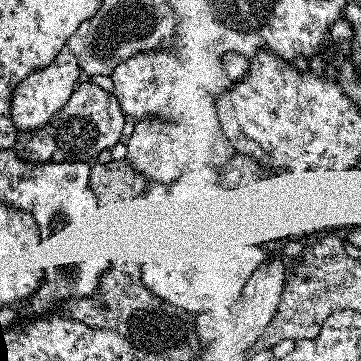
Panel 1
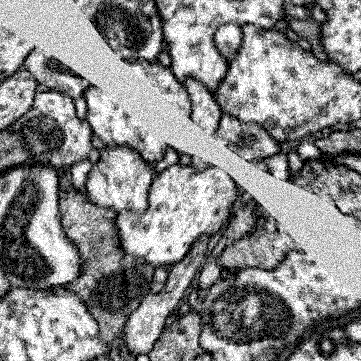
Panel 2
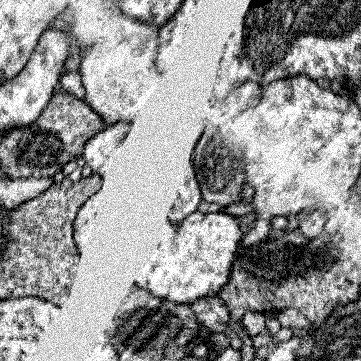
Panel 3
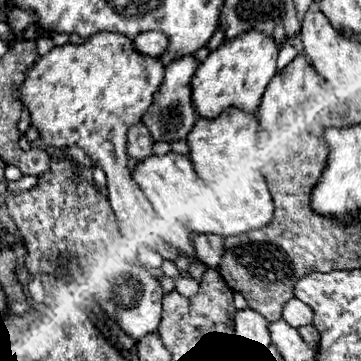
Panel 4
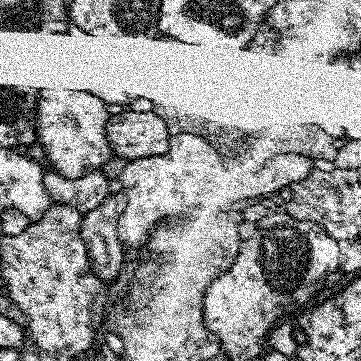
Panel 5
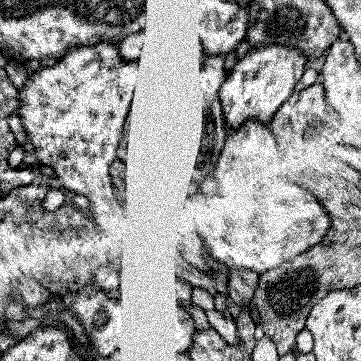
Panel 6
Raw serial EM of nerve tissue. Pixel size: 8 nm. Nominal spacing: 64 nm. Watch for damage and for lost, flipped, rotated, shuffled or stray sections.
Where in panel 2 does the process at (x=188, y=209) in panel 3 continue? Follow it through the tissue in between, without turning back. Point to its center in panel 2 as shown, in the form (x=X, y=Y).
(x=120, y=183)

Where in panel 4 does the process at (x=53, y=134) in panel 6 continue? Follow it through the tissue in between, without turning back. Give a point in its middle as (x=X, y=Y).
(x=93, y=92)

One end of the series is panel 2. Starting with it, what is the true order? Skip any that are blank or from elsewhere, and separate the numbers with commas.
2, 5, 1, 4, 6, 3

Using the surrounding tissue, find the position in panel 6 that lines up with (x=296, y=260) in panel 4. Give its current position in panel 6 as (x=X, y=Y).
(x=325, y=277)

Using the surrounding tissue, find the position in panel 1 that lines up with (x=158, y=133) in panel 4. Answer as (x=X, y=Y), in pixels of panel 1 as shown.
(x=218, y=164)

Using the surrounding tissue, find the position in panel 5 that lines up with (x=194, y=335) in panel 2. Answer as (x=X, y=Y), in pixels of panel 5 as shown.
(x=306, y=210)

